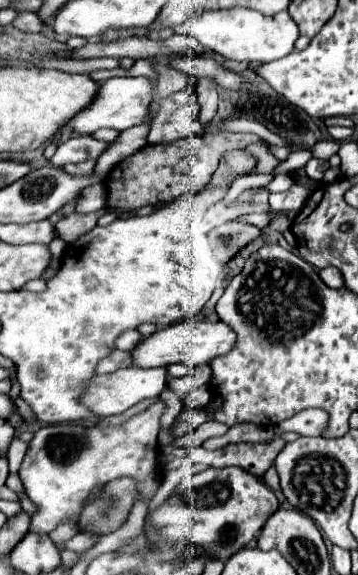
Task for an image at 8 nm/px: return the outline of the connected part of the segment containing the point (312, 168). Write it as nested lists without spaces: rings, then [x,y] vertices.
[[[321,159],[321,163],[307,163],[305,165],[305,171],[307,171],[307,177],[309,179],[315,179],[315,181],[321,181],[323,179],[323,173],[327,171],[327,167],[329,167],[329,163],[327,161],[323,161]]]

